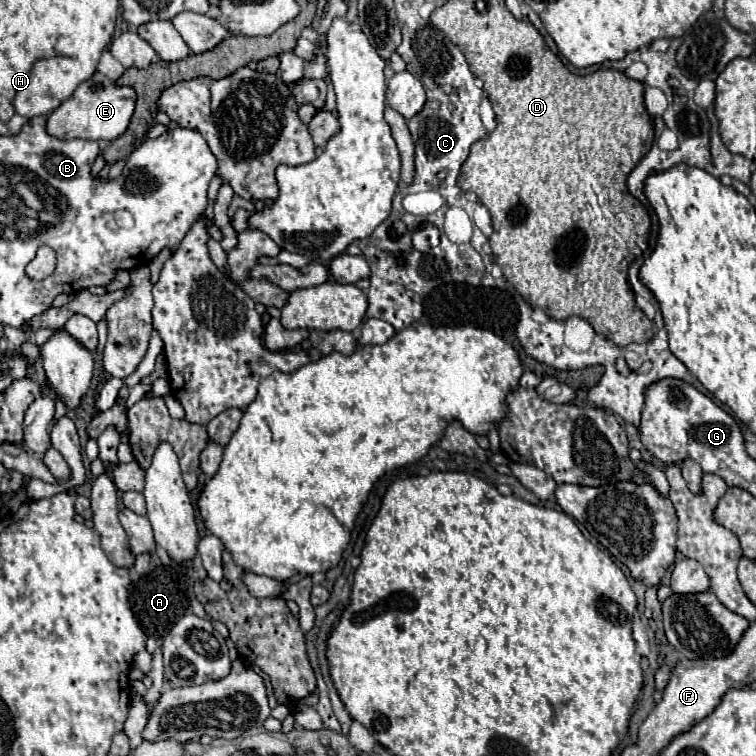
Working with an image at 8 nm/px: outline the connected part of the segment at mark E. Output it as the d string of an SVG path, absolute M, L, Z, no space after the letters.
M95 72L93 78L83 82L75 94L53 110L47 118L47 132L55 138L85 138L85 140L115 140L119 138L133 116L137 102L137 92L131 86L119 86L115 80L109 80L101 72Z

